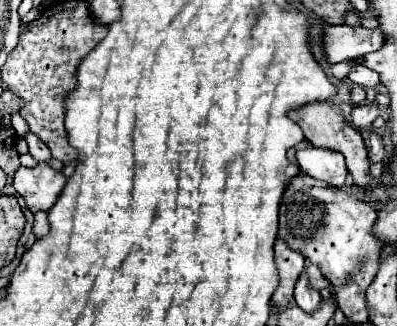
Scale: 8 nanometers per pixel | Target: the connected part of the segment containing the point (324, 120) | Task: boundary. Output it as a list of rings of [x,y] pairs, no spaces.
[[[328,101],[328,103],[308,103],[308,107],[298,107],[298,111],[290,111],[290,119],[294,119],[302,127],[304,137],[312,145],[326,147],[326,149],[342,153],[346,157],[346,167],[348,167],[354,183],[362,191],[372,191],[374,177],[370,175],[370,161],[368,161],[368,153],[366,153],[364,141],[360,137],[360,131],[356,131],[350,125],[350,121],[342,115],[342,111],[332,101]]]

